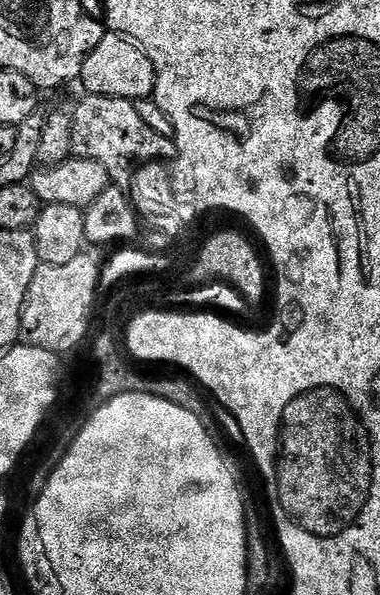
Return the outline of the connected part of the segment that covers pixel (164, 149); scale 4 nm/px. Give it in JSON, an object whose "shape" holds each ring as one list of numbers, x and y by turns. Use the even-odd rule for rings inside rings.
{"shape":[[85,95,82,98,73,109,73,156,103,163,114,182,128,182,138,163,168,162,169,157,178,156,173,138,159,135,159,131,147,127,134,102,103,95]]}

